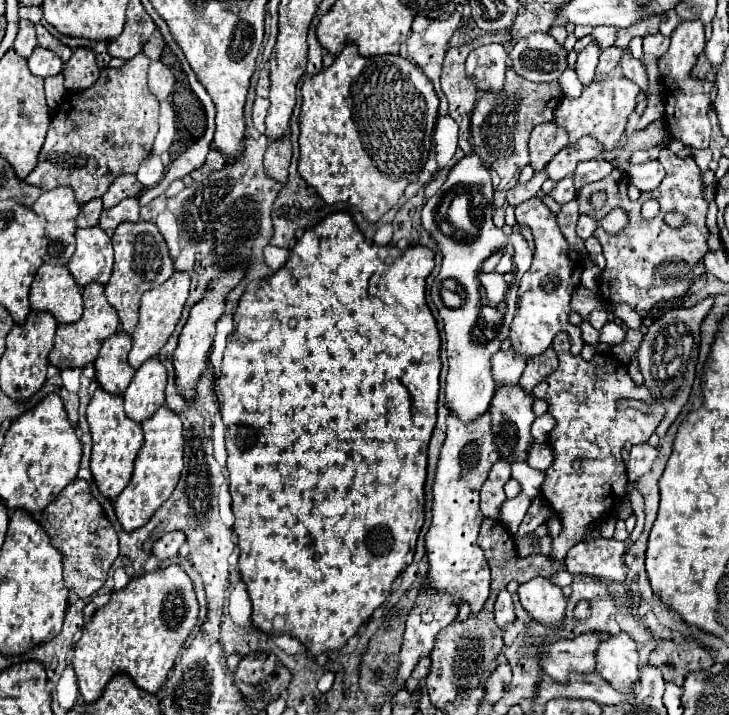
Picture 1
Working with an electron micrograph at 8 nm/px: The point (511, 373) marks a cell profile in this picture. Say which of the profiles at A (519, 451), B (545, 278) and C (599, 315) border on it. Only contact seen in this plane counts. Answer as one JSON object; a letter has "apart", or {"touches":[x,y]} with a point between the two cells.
{"A":{"touches":[507,385]},"B":{"touches":[518,354]},"C":"apart"}

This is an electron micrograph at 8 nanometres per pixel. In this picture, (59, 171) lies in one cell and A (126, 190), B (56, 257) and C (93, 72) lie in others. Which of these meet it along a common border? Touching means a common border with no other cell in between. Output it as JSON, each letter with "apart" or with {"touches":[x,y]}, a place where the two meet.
{"A":{"touches":[115,179]},"B":{"touches":[70,188]},"C":{"touches":[87,87]}}

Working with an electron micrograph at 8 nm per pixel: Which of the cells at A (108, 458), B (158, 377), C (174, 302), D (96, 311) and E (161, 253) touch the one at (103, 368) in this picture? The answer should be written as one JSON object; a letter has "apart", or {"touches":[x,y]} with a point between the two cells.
{"A":{"touches":[109,391]},"B":{"touches":[129,382]},"C":{"touches":[129,352]},"D":{"touches":[101,344]},"E":{"touches":[125,332]}}

